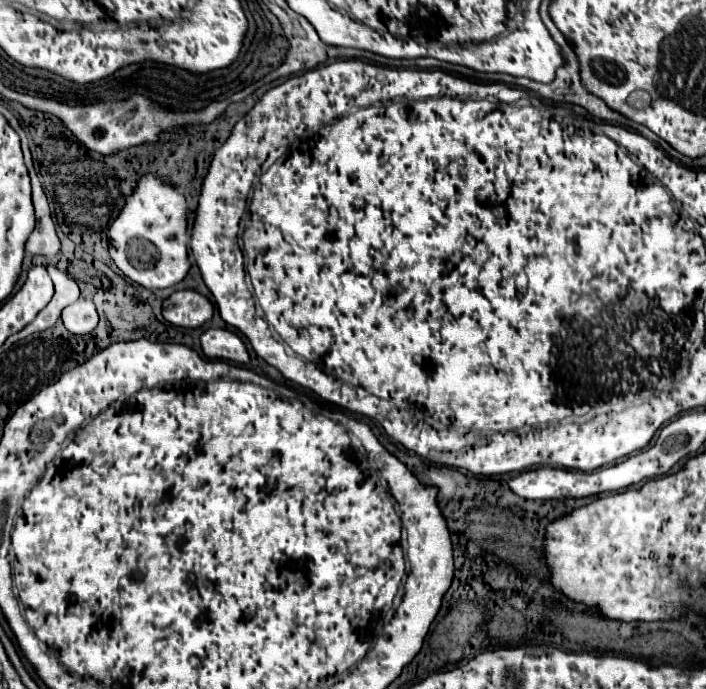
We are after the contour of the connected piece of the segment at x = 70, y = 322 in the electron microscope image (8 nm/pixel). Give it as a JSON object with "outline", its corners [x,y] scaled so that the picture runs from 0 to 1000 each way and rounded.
{"outline":[[[110,434],[99,446],[88,451],[88,466],[93,478],[105,486],[122,486],[130,483],[139,472],[139,454],[130,437],[125,434]]]}

